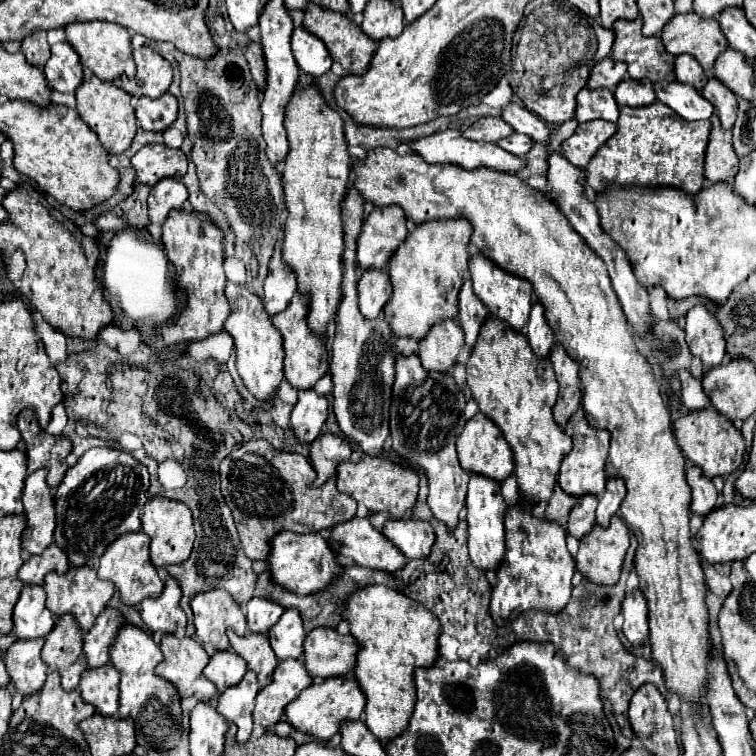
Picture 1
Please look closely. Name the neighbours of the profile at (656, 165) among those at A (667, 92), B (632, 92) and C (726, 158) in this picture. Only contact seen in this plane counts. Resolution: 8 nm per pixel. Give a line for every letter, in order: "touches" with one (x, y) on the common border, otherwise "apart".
A: touches (678, 114)
B: touches (638, 106)
C: touches (705, 149)

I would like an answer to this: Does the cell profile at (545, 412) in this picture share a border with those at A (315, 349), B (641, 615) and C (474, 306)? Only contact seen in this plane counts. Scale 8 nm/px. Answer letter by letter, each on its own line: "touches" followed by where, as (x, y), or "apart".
A: apart
B: apart
C: touches (479, 331)

